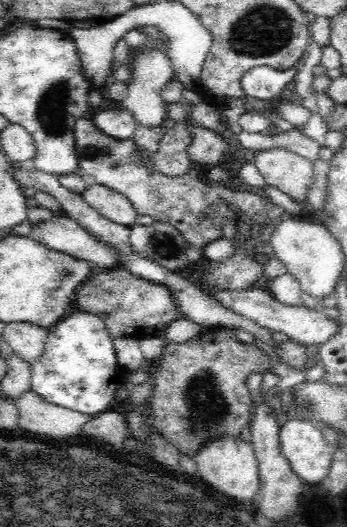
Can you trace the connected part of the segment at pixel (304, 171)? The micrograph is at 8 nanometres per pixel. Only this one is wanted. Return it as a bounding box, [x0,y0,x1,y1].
[255,147,314,203]

